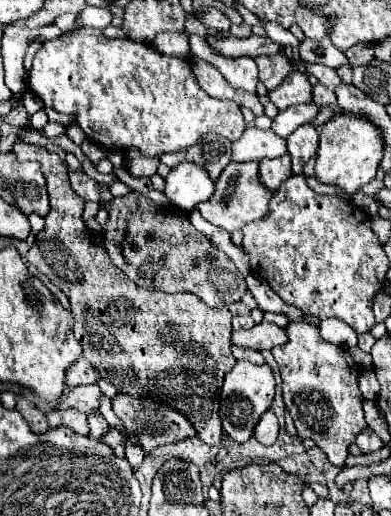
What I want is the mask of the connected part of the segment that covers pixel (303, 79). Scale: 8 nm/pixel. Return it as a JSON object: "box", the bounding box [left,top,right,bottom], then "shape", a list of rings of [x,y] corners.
{"box":[267,71,313,111],"shape":[[[293,71],[291,75],[285,77],[285,81],[283,81],[277,89],[269,91],[267,95],[269,95],[271,103],[273,103],[279,111],[283,111],[283,109],[287,109],[287,107],[291,107],[291,105],[313,103],[311,89],[313,89],[313,87],[311,87],[307,75],[303,75],[303,73],[299,73],[299,71]]]}

